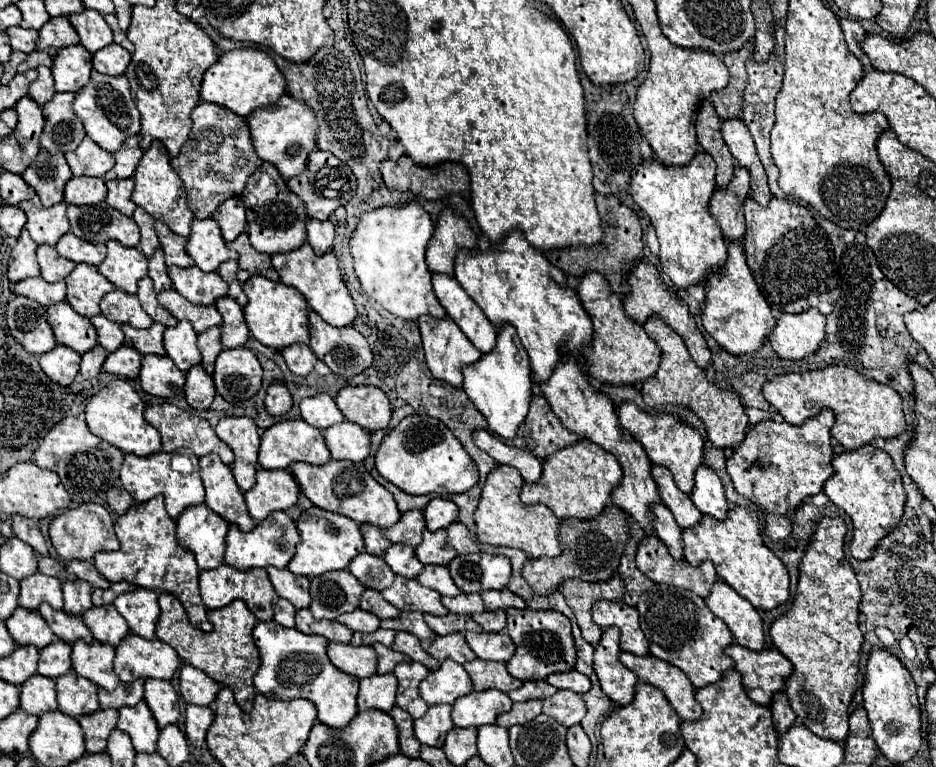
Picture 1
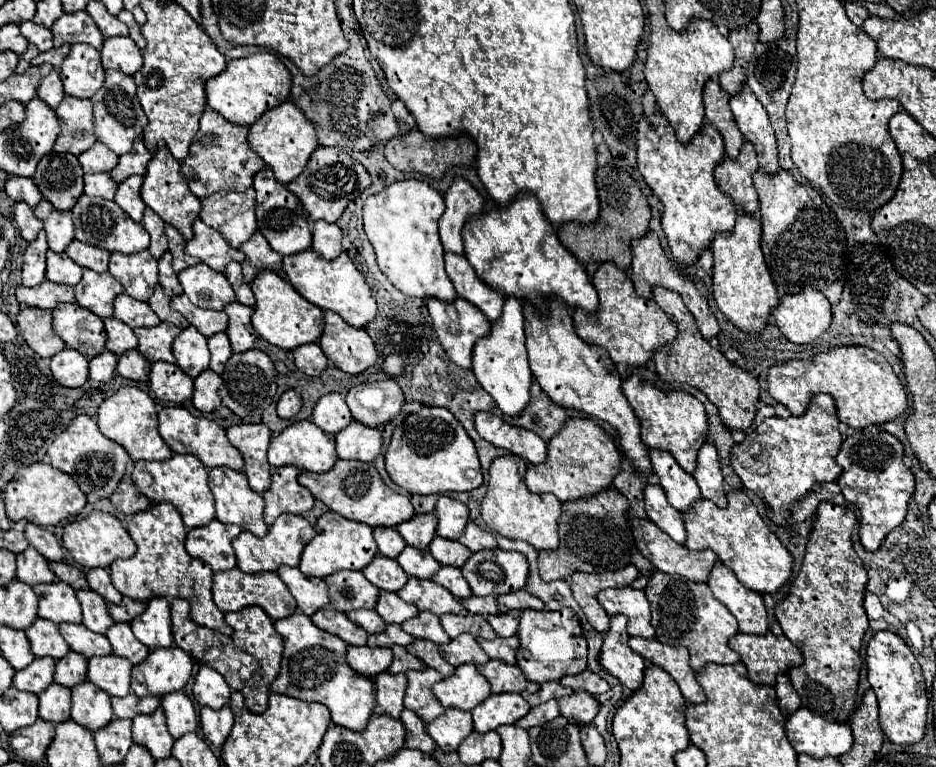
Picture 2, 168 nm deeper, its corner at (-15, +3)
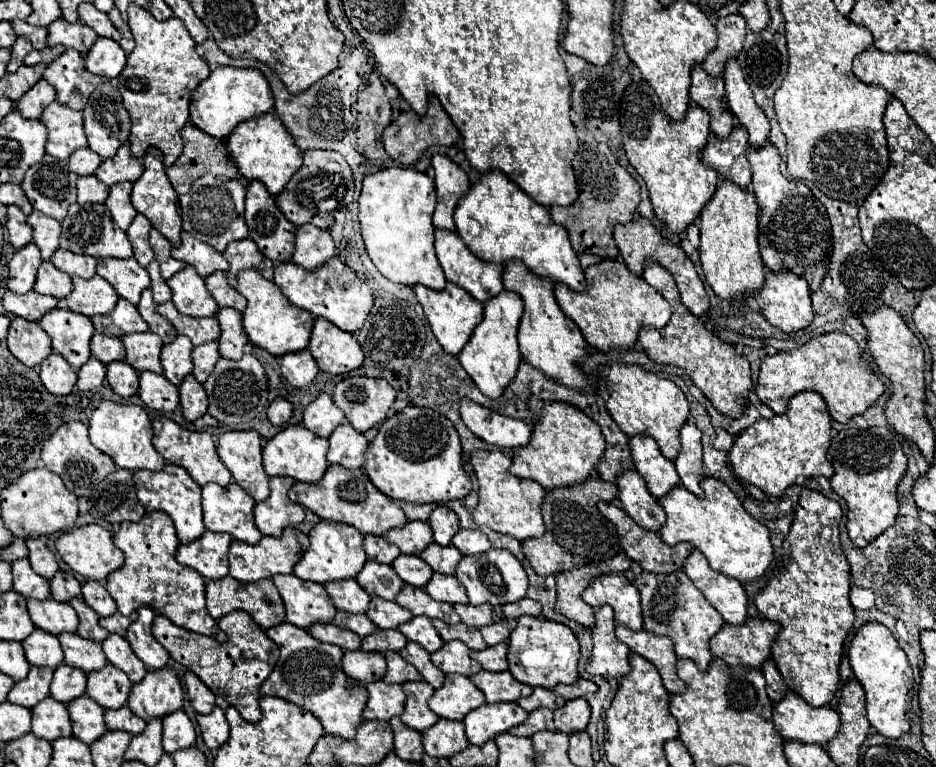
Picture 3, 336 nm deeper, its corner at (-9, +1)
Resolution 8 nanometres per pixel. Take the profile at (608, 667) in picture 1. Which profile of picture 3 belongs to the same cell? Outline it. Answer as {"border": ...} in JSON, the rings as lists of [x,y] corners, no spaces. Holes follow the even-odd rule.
{"border":[[[601,605],[595,611],[595,627],[591,629],[593,653],[587,663],[587,671],[603,675],[605,679],[621,679],[629,669],[629,647],[615,637],[615,617],[609,605]]]}

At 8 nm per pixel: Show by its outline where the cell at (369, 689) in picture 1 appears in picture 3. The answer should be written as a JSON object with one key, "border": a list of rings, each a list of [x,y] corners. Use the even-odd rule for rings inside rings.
{"border":[[[375,681],[367,685],[369,701],[363,709],[363,719],[389,721],[395,715],[401,715],[405,709],[405,693],[401,685],[387,685],[383,681]]]}

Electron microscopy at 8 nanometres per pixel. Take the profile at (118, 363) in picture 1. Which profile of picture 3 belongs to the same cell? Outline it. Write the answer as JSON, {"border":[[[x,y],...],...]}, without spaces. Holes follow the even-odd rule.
{"border":[[[115,361],[115,363],[107,365],[107,381],[109,381],[111,389],[121,397],[131,397],[139,389],[137,371],[125,361]]]}

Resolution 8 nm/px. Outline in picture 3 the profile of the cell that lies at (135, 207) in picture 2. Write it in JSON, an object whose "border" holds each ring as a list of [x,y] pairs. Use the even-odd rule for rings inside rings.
{"border":[[[117,183],[111,187],[111,193],[105,201],[107,209],[111,211],[113,215],[113,221],[123,229],[127,231],[127,227],[131,225],[133,217],[137,215],[137,211],[133,209],[131,205],[131,183]]]}

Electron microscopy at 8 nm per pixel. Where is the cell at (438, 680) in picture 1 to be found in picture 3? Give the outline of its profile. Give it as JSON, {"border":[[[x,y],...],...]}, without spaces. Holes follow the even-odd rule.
{"border":[[[447,675],[441,689],[429,699],[429,707],[441,717],[451,721],[463,721],[465,715],[485,705],[485,695],[465,675]]]}

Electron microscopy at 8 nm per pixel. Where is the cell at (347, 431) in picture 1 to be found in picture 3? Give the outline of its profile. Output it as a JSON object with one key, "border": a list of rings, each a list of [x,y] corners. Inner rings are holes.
{"border":[[[349,423],[339,425],[329,437],[329,463],[347,469],[361,469],[365,463],[365,451],[369,441],[363,433],[355,431]]]}

